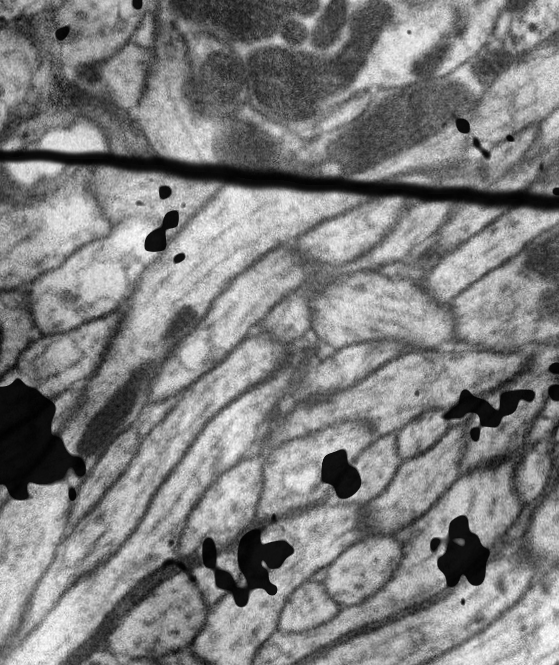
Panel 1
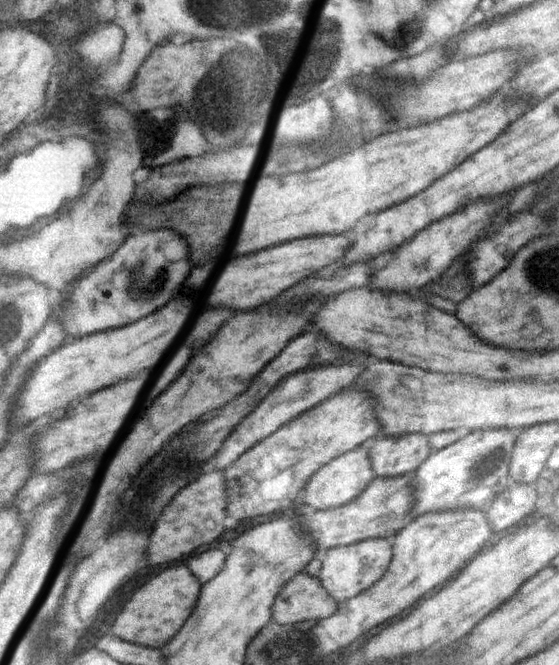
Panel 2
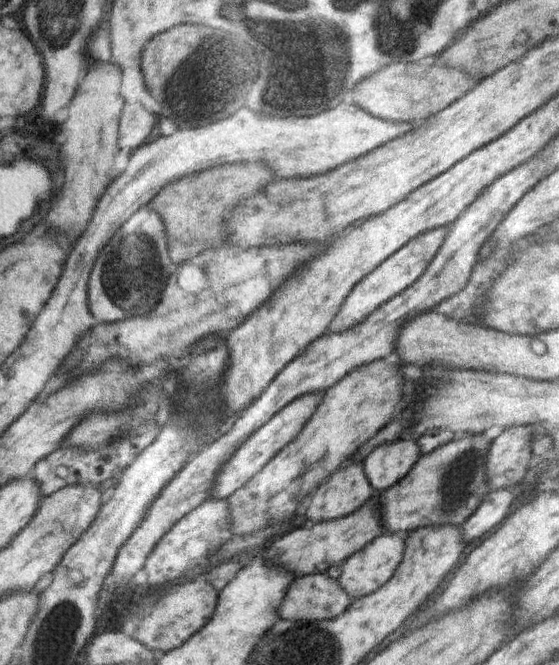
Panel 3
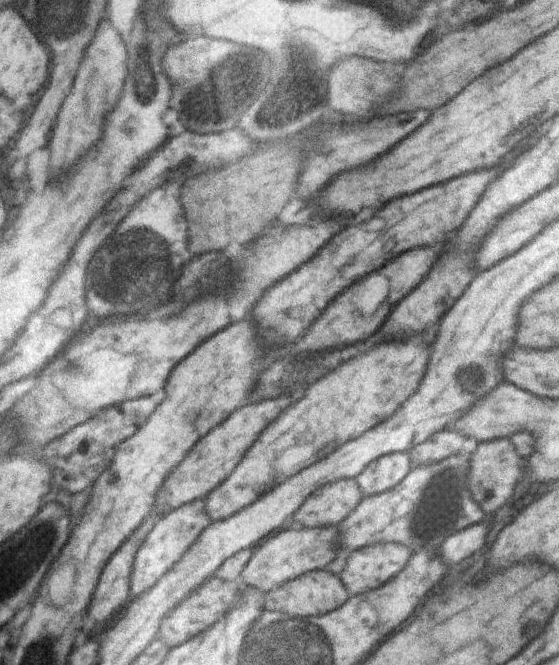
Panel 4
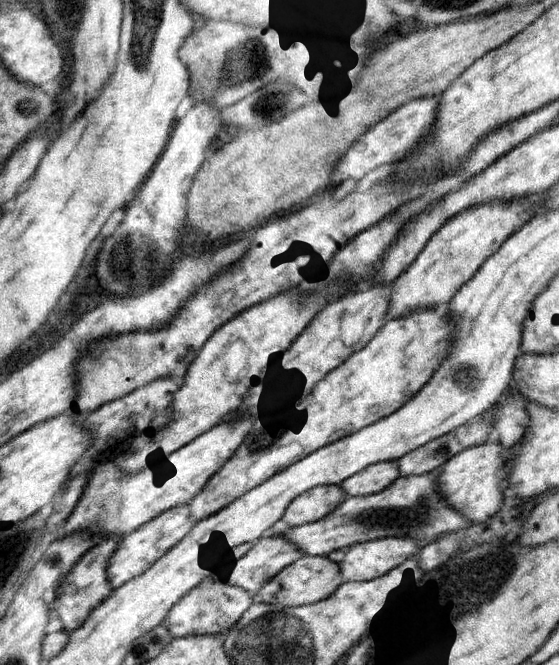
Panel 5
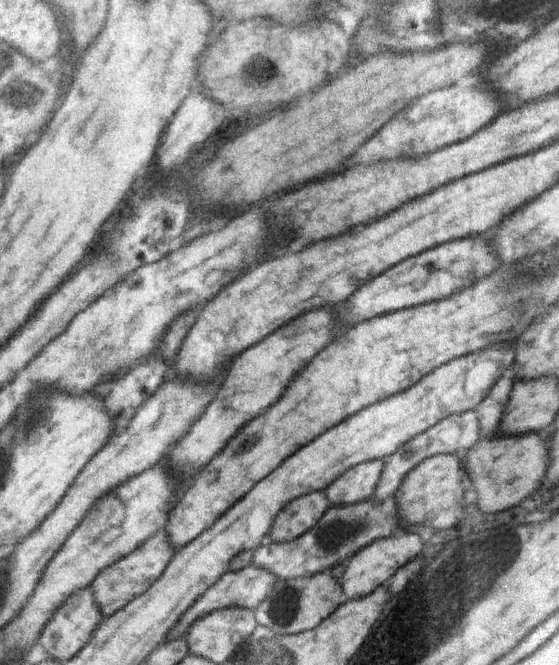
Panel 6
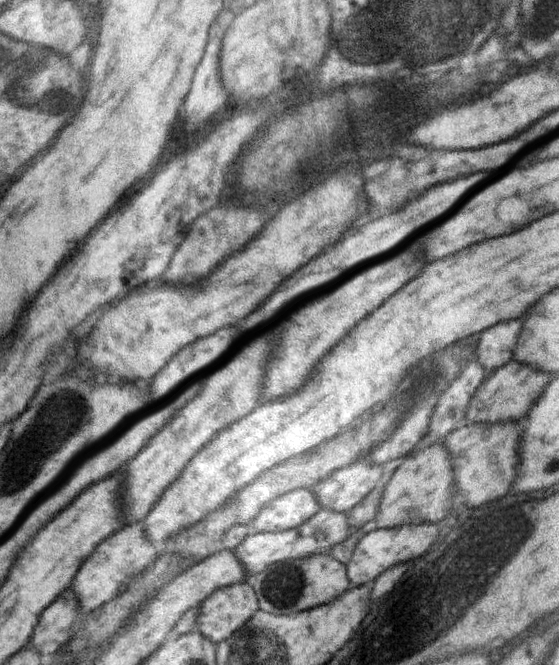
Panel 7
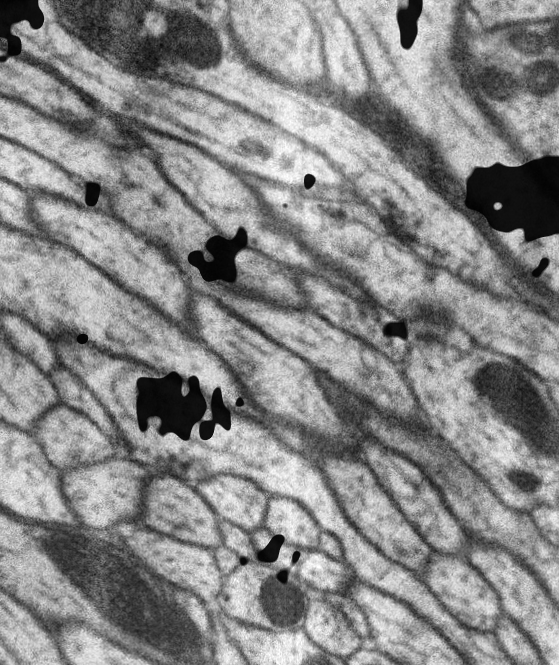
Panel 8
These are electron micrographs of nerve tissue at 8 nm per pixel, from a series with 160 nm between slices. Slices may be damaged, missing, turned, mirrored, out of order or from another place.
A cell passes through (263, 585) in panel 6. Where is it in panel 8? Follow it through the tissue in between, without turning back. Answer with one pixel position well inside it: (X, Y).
(400, 635)

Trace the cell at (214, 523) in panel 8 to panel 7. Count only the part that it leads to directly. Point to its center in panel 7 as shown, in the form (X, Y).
(422, 488)

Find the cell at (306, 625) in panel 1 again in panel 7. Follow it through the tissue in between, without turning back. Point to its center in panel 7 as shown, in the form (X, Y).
(289, 587)

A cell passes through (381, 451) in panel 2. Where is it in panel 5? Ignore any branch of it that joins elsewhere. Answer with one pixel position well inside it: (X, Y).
(375, 479)

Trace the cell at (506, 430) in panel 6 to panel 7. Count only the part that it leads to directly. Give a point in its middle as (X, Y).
(507, 394)

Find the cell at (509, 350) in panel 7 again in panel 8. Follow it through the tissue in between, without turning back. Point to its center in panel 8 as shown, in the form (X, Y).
(20, 333)

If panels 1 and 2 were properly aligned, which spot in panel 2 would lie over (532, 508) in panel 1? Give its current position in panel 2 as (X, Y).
(524, 522)

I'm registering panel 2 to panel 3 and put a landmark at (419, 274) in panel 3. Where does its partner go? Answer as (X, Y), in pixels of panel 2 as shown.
(418, 277)

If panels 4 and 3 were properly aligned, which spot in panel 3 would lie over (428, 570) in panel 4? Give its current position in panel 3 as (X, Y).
(425, 566)

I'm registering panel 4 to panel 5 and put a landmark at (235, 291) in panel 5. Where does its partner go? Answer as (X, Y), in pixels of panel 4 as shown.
(227, 291)

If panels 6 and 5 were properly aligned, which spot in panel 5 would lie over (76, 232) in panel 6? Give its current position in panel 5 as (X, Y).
(88, 224)

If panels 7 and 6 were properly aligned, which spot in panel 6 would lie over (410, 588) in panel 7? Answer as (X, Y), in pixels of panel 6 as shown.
(406, 601)

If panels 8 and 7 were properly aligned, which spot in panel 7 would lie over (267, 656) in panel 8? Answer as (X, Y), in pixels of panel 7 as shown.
(298, 642)

